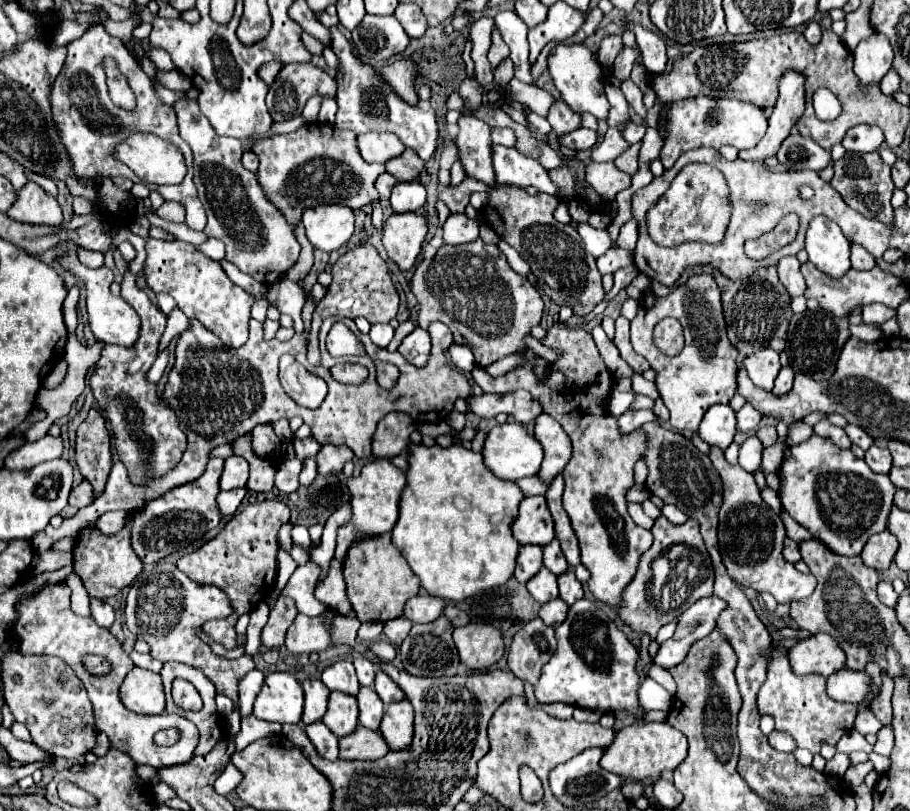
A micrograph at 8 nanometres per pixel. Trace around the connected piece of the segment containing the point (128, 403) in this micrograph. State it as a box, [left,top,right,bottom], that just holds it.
[90,272,186,484]

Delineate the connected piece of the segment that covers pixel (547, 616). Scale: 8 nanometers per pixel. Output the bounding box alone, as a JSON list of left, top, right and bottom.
[540,598,568,628]

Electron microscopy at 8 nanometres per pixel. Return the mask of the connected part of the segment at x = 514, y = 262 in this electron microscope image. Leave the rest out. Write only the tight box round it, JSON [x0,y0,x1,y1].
[498,240,530,276]

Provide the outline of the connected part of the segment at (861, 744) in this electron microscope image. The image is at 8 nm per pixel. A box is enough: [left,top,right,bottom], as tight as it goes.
[836,730,872,754]

